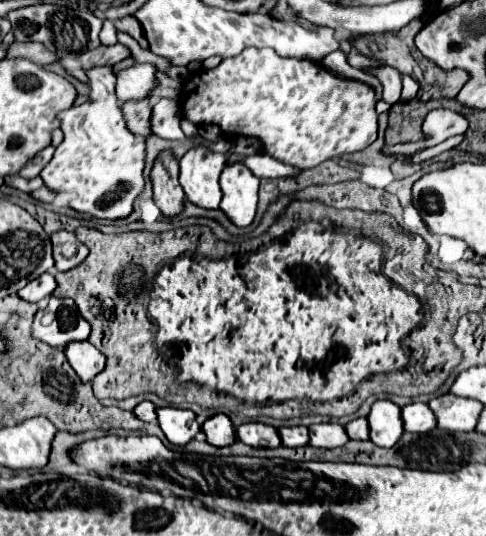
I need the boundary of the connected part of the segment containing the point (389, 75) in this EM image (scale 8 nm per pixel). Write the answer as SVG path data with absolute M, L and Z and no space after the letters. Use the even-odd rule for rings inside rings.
M382 65L378 69L376 67L374 69L366 69L364 73L370 73L370 75L374 75L380 81L380 85L382 85L382 99L386 103L394 105L400 99L400 79L402 79L402 75L396 69L388 67L388 65Z

